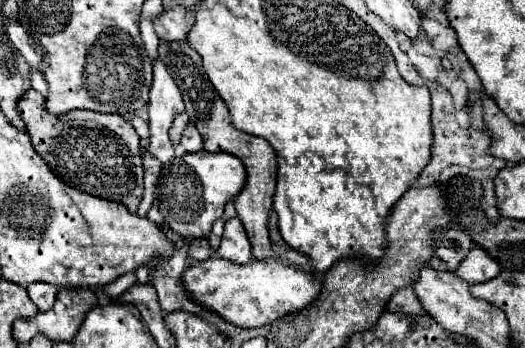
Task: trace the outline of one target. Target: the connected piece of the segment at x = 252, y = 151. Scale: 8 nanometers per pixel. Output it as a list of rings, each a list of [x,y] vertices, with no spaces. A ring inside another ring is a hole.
[[[161,41],[159,57],[167,63],[167,69],[171,71],[171,77],[175,79],[175,83],[183,95],[187,115],[191,115],[191,121],[195,123],[195,127],[203,135],[205,151],[229,153],[229,155],[235,155],[243,161],[245,169],[247,169],[247,185],[235,199],[237,217],[241,219],[241,223],[247,231],[247,237],[251,241],[253,259],[265,261],[265,259],[275,257],[275,253],[271,249],[269,233],[267,233],[267,217],[269,217],[269,211],[273,205],[273,193],[275,193],[275,185],[277,185],[275,183],[277,181],[277,155],[275,155],[273,147],[265,139],[247,135],[247,133],[233,127],[225,101],[219,97],[219,93],[215,91],[215,87],[211,85],[211,81],[205,75],[205,69],[201,65],[201,57],[185,41],[183,43],[163,43]]]

